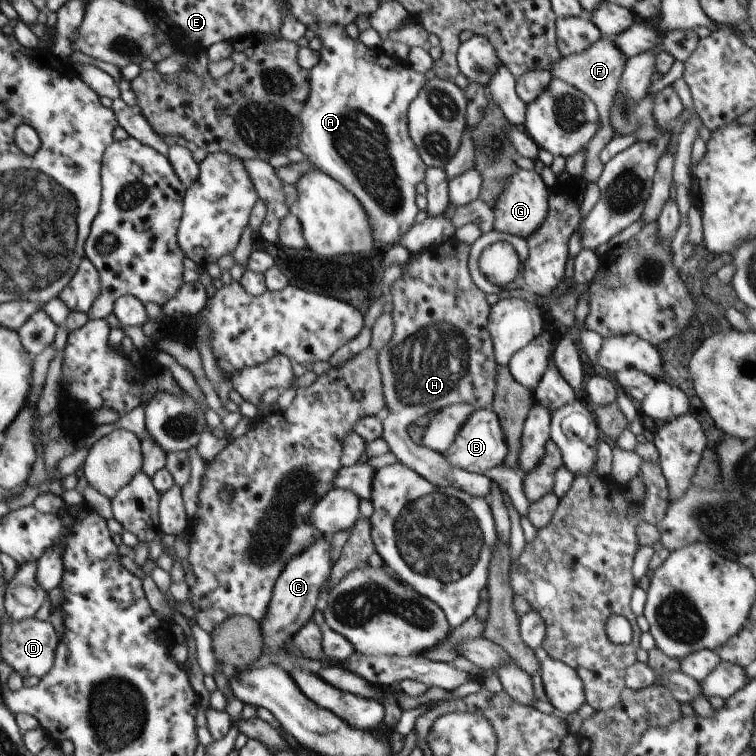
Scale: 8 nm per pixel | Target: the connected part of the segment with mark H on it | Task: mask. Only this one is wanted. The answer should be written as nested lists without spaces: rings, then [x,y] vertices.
[[[453,237],[438,246],[420,250],[418,254],[410,254],[408,262],[402,267],[401,278],[388,289],[389,300],[394,306],[391,312],[394,334],[390,343],[380,350],[377,357],[386,410],[382,417],[381,438],[388,443],[390,451],[399,463],[426,478],[436,488],[454,486],[474,498],[486,498],[492,488],[490,479],[485,475],[450,466],[441,453],[414,444],[406,432],[406,428],[412,428],[412,424],[416,424],[416,420],[424,420],[424,416],[430,418],[434,413],[454,404],[470,404],[474,409],[492,407],[498,366],[492,352],[492,338],[486,330],[491,307],[487,304],[486,294],[478,289],[469,274],[470,250],[470,244],[464,244]]]

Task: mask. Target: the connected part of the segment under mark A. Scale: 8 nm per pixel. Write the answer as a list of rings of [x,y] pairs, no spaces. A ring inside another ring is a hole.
[[[316,24],[313,30],[322,47],[318,64],[308,70],[310,94],[298,114],[302,122],[298,150],[315,169],[328,174],[356,196],[370,220],[372,240],[379,249],[385,250],[400,242],[400,238],[414,226],[419,212],[416,185],[424,181],[427,167],[408,134],[407,115],[408,106],[427,79],[424,73],[413,70],[407,62],[387,56],[380,47],[370,49],[359,39],[350,38],[344,26]]]

